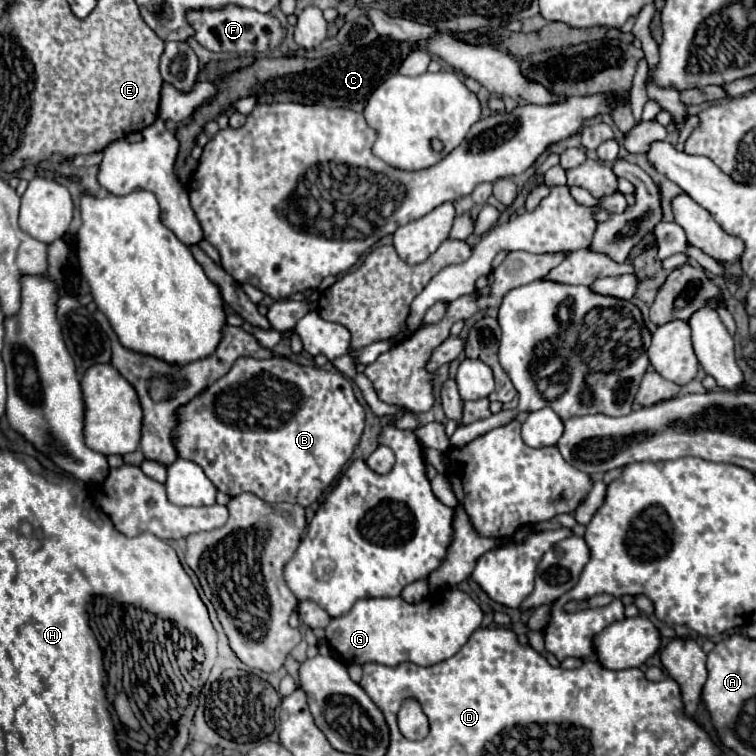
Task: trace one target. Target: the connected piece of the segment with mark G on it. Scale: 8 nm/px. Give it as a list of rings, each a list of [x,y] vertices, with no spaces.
[[[461,589],[423,599],[421,603],[407,603],[403,597],[369,597],[359,599],[343,617],[331,619],[327,625],[327,641],[347,663],[381,663],[399,665],[413,661],[417,665],[435,665],[453,657],[481,625],[481,607]]]

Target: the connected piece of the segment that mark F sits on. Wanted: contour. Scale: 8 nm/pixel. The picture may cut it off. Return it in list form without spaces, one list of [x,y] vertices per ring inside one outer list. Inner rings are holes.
[[[223,5],[217,9],[187,9],[185,19],[195,31],[193,39],[213,53],[267,53],[277,49],[287,37],[287,29],[275,15],[239,5]]]

